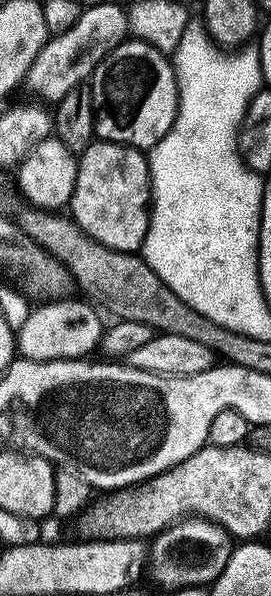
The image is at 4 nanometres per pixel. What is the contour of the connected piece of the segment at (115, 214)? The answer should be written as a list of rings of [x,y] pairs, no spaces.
[[[94,139],[84,148],[84,152],[79,154],[70,216],[86,236],[113,248],[114,251],[136,253],[143,250],[150,224],[151,200],[152,176],[148,170],[148,158],[141,150],[132,145]]]

